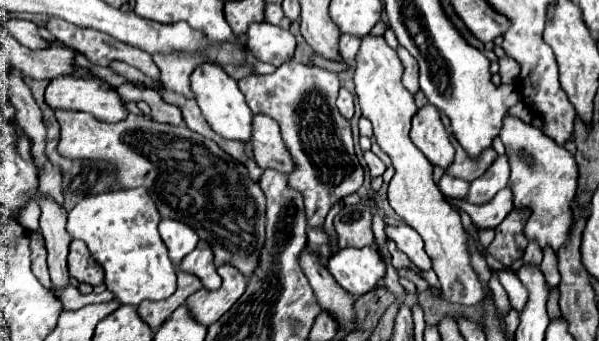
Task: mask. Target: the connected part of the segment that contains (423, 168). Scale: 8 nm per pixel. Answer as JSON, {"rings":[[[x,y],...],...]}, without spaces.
{"rings":[[[365,36],[361,40],[355,70],[355,88],[361,112],[367,120],[371,120],[377,144],[383,152],[389,154],[395,168],[395,176],[391,178],[387,190],[389,204],[423,238],[425,252],[429,254],[433,262],[433,272],[437,274],[441,284],[443,300],[451,304],[473,306],[487,296],[487,290],[471,266],[467,234],[461,226],[459,212],[447,204],[447,200],[433,182],[433,168],[427,164],[427,160],[423,160],[415,144],[411,144],[409,130],[413,116],[417,114],[417,106],[407,88],[403,88],[401,74],[401,60],[397,52],[387,46],[383,36]]]}

